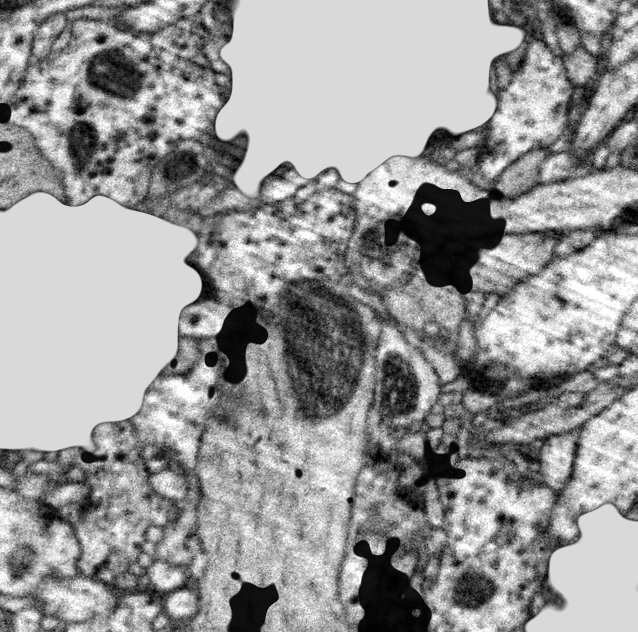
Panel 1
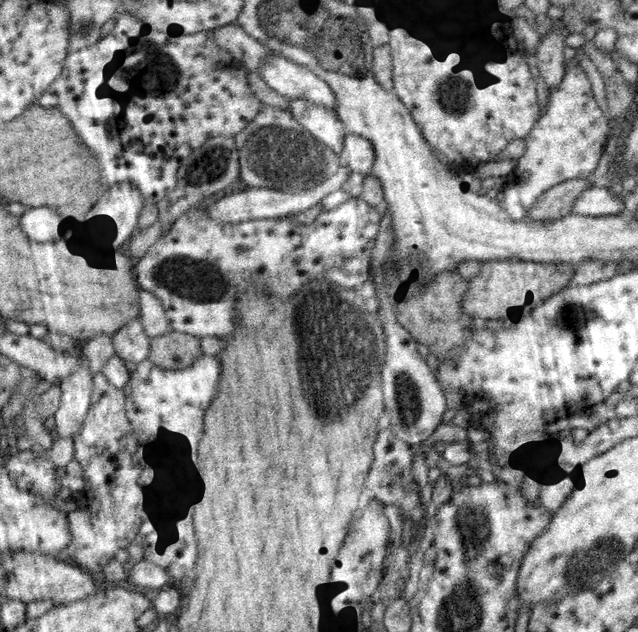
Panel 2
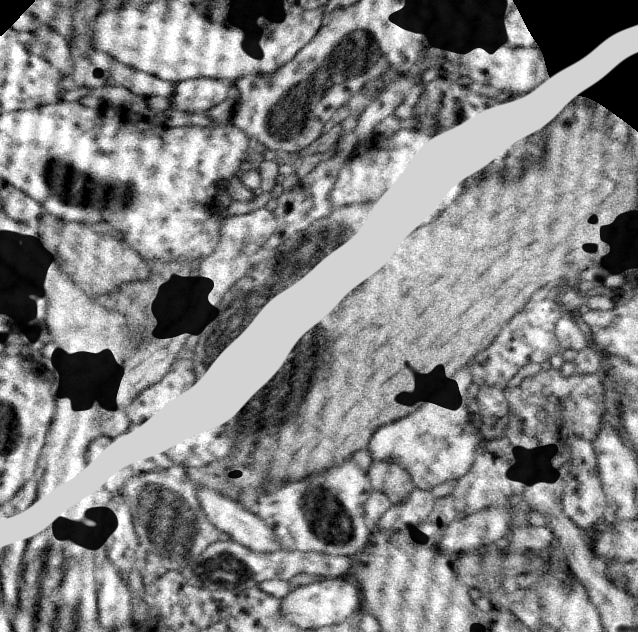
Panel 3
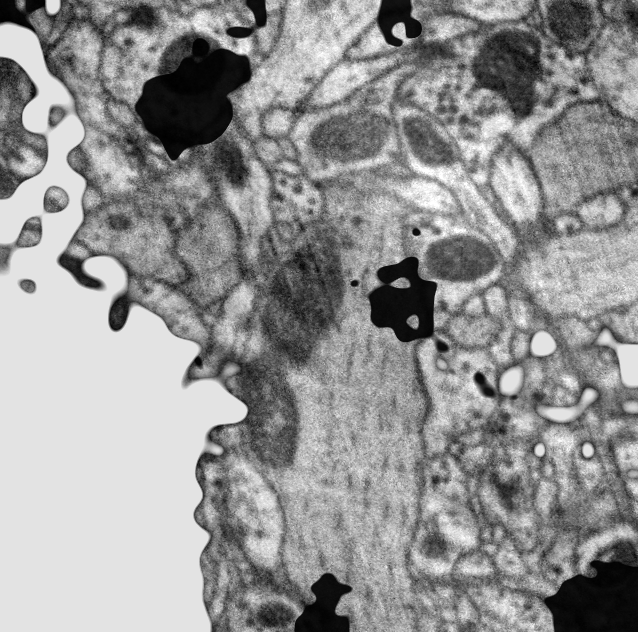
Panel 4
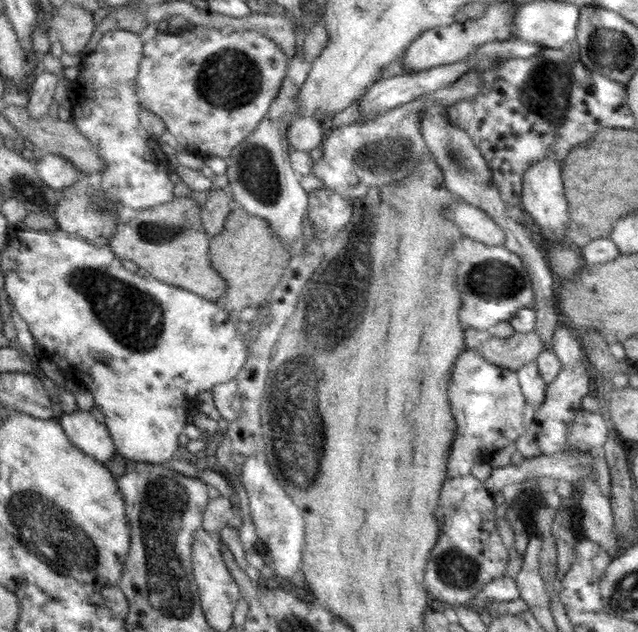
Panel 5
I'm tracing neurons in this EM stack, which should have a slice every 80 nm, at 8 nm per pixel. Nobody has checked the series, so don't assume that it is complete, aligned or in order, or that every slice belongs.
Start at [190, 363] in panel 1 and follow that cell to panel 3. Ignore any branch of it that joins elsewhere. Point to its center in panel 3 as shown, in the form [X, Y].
[390, 478]

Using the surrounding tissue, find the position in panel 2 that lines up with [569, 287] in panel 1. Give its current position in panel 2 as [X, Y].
[587, 323]

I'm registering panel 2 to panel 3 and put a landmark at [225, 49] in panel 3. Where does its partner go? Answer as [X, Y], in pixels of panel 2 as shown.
[572, 524]

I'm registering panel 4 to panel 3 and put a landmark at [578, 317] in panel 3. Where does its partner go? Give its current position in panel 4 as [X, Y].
[462, 581]

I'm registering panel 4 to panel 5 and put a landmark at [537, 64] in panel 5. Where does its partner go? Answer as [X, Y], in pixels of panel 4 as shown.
[501, 40]

